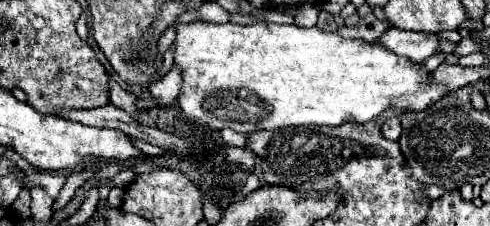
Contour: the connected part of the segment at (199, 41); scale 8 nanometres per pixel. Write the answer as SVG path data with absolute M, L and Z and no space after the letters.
M182 23L176 29L176 65L182 69L182 89L178 95L180 109L212 129L230 127L240 133L262 129L280 129L296 125L330 125L344 121L366 123L382 115L390 107L400 111L426 111L432 103L448 95L448 87L432 81L432 73L412 59L394 55L390 49L366 43L364 39L344 39L336 31L320 31L318 27L298 25L234 25L234 23Z

